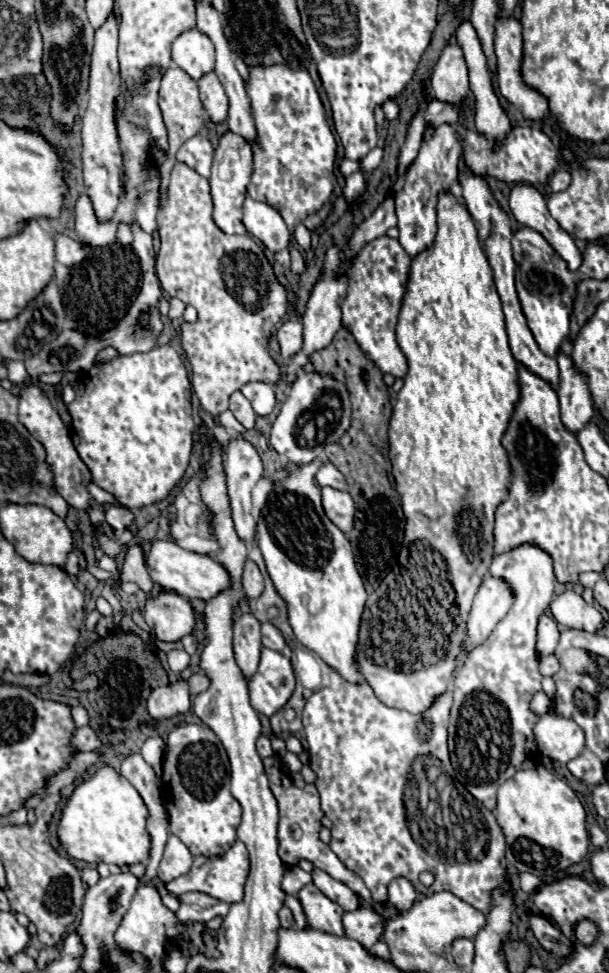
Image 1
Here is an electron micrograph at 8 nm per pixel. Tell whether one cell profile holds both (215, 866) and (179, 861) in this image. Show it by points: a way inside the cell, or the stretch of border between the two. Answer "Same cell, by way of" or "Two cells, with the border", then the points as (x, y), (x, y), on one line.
Two cells, with the border (164, 886), (170, 883), (170, 881), (175, 881), (178, 877), (188, 873), (194, 862), (194, 856)

